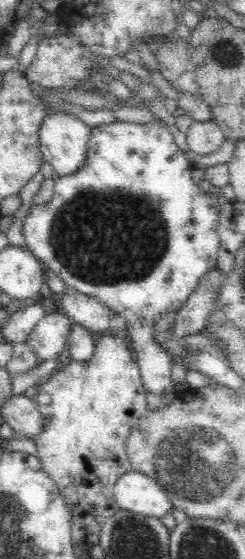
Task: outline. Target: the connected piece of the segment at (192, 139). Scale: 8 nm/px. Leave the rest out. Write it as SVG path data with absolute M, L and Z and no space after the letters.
M193 121L185 135L189 149L200 155L218 150L225 139L216 122Z

